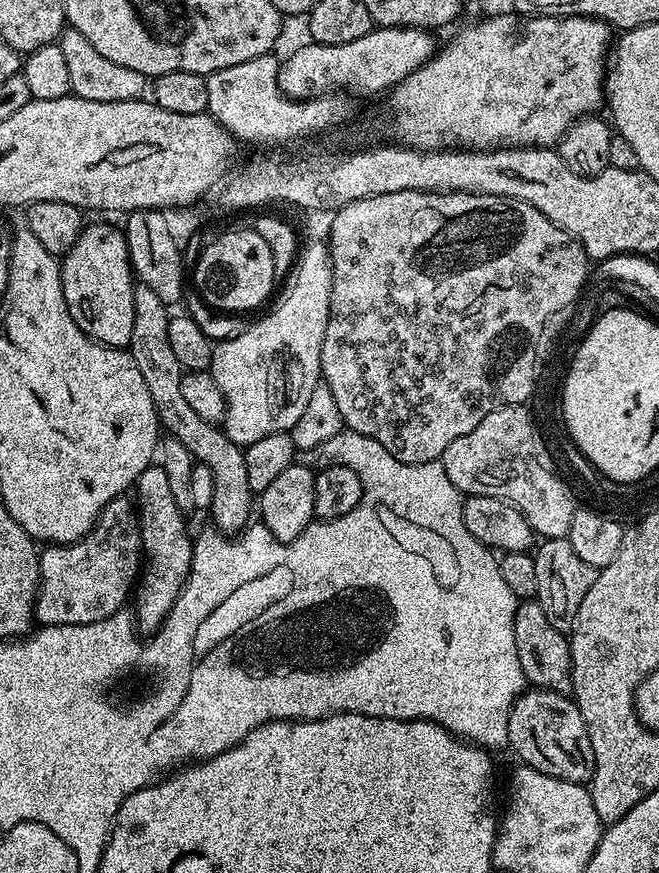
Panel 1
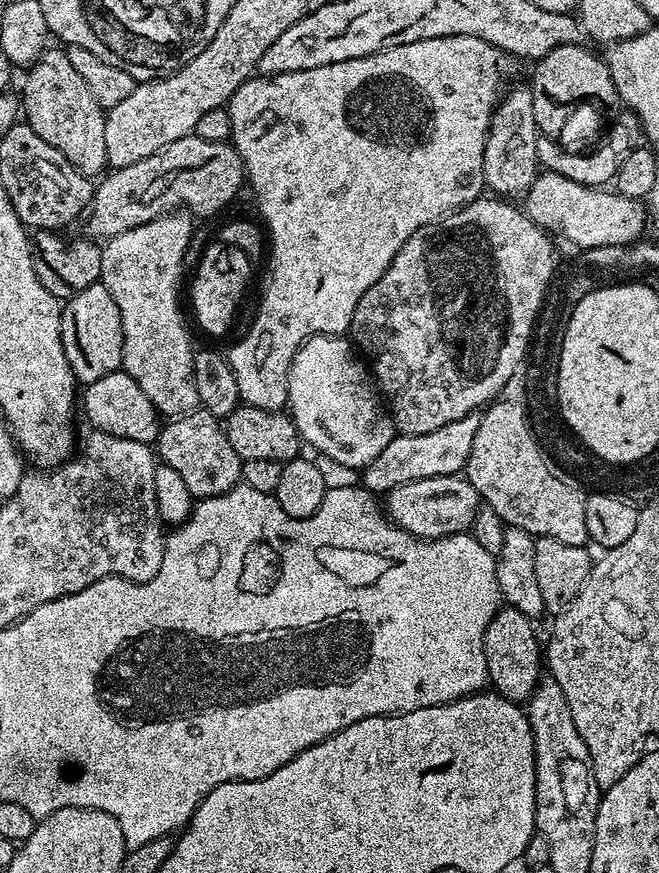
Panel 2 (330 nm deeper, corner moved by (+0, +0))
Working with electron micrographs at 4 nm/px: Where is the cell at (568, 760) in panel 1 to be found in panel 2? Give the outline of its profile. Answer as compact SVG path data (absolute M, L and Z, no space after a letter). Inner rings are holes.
M507 606L497 608L492 621L486 626L484 635L484 653L486 670L491 687L507 700L527 701L532 695L542 675L542 644L536 641L536 632L532 629L533 617L522 614Z

